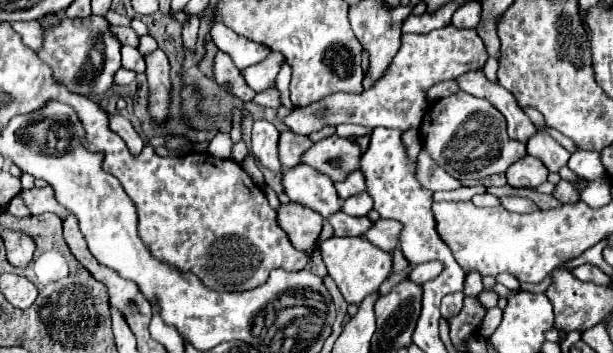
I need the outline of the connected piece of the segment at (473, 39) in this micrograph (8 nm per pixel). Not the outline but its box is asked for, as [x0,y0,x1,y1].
[285,24,487,134]

